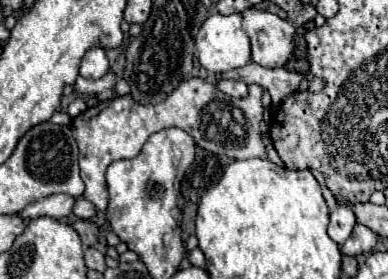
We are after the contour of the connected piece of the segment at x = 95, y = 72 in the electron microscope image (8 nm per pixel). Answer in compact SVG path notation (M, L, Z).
M92 47L82 57L78 73L84 79L102 79L108 73L108 69L110 69L110 63L108 63L106 51L102 47Z

